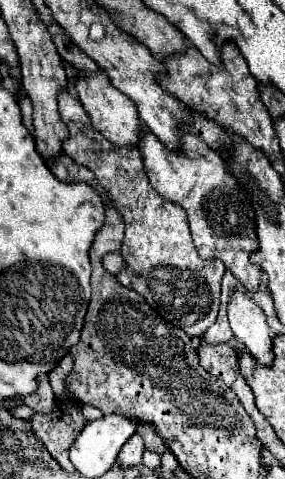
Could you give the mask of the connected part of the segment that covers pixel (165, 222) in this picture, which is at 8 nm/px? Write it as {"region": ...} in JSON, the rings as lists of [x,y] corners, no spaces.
{"region":[[[67,89],[59,93],[59,115],[69,129],[69,137],[63,141],[63,151],[75,163],[89,167],[95,173],[97,181],[111,193],[115,207],[123,215],[125,241],[121,255],[127,261],[127,267],[115,275],[117,280],[123,286],[141,293],[163,319],[183,329],[189,337],[203,335],[217,319],[225,265],[219,263],[219,259],[203,261],[195,253],[187,213],[173,201],[167,201],[155,193],[143,169],[143,159],[137,147],[117,147],[103,139],[101,133],[93,129],[81,101],[75,99]]]}

